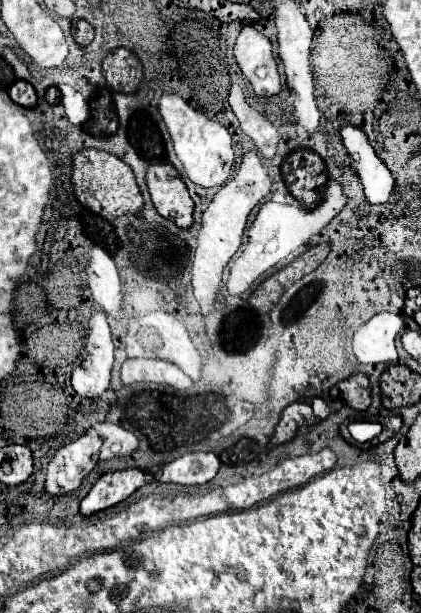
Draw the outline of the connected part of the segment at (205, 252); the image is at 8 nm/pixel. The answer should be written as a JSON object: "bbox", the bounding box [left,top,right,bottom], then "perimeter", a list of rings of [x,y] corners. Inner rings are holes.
{"bbox":[192,152,272,316],"perimeter":[[[246,152],[242,156],[238,174],[232,176],[214,194],[208,210],[202,214],[202,226],[198,232],[198,248],[194,252],[194,266],[192,266],[192,286],[194,286],[194,296],[196,296],[204,316],[208,312],[212,312],[212,308],[214,308],[214,298],[218,292],[222,270],[228,264],[228,260],[232,258],[232,254],[242,244],[244,226],[246,226],[246,220],[248,220],[252,208],[262,204],[270,192],[272,192],[272,182],[268,178],[264,164],[260,162],[260,156],[256,152]]]}

